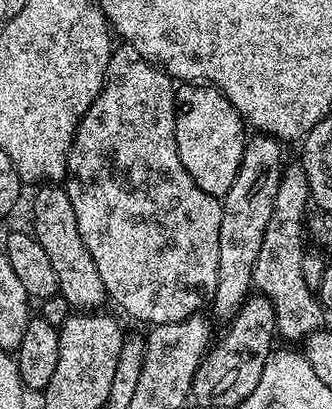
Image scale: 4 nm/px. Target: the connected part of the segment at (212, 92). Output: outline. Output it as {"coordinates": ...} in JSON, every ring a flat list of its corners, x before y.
{"coordinates":[[184,84,176,91,176,143,178,156,190,172,194,184,202,192,223,199,238,176,246,141,246,123,230,104,228,97,215,86,207,84]]}

